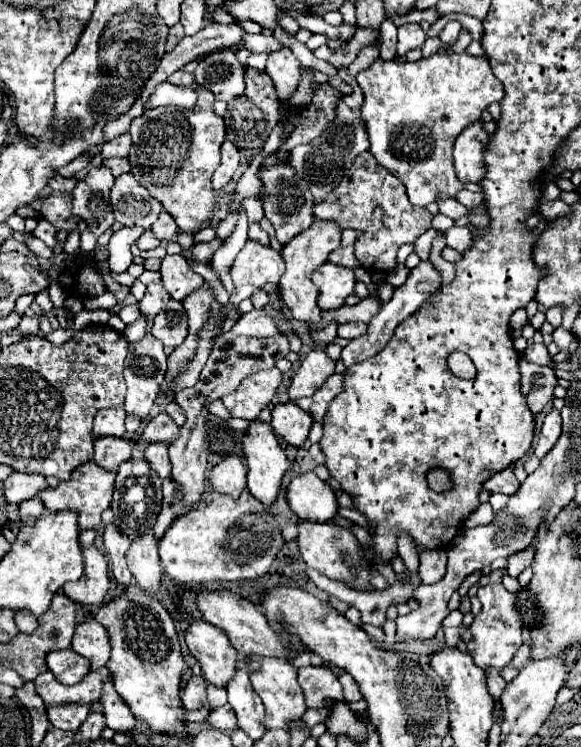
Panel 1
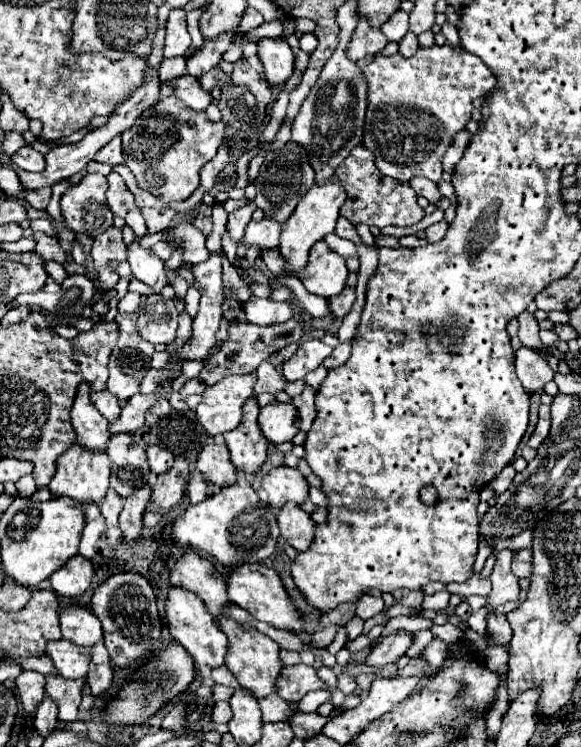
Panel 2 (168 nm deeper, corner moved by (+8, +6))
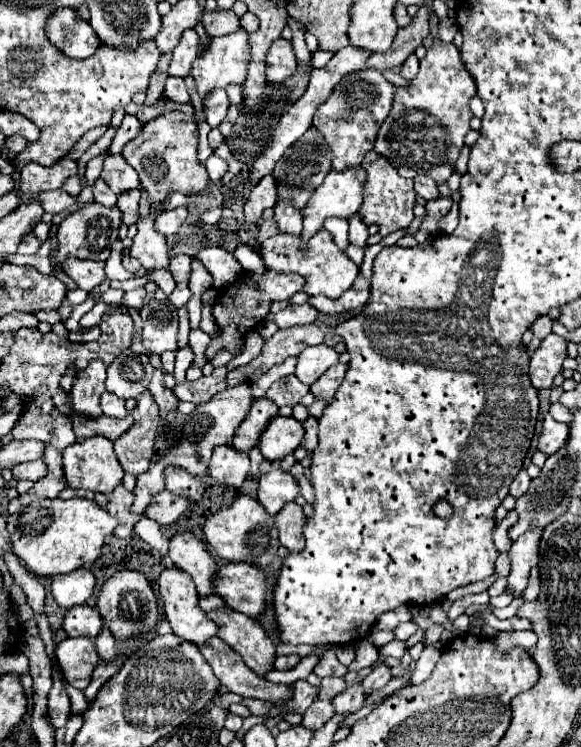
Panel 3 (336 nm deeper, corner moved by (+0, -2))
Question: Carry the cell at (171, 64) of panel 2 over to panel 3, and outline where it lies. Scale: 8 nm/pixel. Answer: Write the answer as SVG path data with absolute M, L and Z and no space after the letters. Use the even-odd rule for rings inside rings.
M169 76L165 82L165 94L169 100L173 100L177 104L189 104L191 102L191 96L189 96L189 90L187 90L183 78Z

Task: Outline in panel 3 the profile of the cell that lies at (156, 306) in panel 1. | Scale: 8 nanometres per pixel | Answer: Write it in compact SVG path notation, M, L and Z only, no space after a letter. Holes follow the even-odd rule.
M153 208L147 216L141 216L137 220L139 232L133 238L131 256L139 258L145 270L167 270L169 268L169 256L167 256L167 240L163 234L155 230L155 218L163 212L161 208Z

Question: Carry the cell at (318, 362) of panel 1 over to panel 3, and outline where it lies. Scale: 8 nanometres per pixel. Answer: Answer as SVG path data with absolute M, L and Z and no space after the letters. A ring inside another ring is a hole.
M325 344L309 346L297 356L295 376L305 384L313 384L325 370L337 364L337 360L339 360L339 354L331 346L325 346Z

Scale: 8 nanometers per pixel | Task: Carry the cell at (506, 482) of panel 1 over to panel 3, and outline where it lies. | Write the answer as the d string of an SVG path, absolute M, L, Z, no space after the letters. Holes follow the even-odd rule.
M521 470L521 472L517 474L517 478L511 482L511 490L509 490L509 494L511 494L513 498L521 498L521 494L527 492L529 482L531 482L531 478L529 478L527 470Z

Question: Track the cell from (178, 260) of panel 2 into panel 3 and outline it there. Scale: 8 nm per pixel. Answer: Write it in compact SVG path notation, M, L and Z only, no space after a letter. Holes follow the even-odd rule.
M155 270L155 272L147 273L147 278L149 280L157 282L157 286L169 296L171 292L173 292L173 288L175 288L175 280L171 278L171 273L165 270Z

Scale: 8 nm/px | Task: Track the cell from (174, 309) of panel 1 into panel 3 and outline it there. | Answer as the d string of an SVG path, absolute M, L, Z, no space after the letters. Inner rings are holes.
M151 298L139 308L139 316L143 318L143 346L147 352L163 354L177 348L177 308L169 300Z

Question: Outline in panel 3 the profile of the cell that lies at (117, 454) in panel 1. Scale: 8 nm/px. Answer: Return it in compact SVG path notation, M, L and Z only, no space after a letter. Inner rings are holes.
M99 360L89 362L81 374L77 374L77 380L71 390L71 404L73 410L89 414L89 416L101 416L99 398L105 392L105 364Z

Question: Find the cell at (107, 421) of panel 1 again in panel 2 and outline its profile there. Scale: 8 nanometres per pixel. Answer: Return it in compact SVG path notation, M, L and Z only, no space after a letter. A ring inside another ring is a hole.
M109 390L93 392L93 394L91 394L91 402L93 402L93 406L95 406L109 422L115 422L115 420L117 420L117 414L121 414L119 400L117 400L117 396L111 394Z

